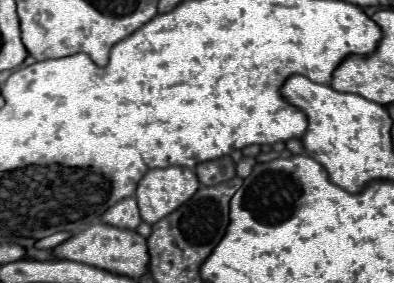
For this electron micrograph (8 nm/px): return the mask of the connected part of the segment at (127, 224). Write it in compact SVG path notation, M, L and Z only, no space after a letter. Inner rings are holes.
M127 197L127 199L121 199L119 203L115 203L111 209L107 209L103 213L101 221L107 225L113 225L113 227L121 227L121 229L137 229L141 223L141 215L139 215L135 197Z

